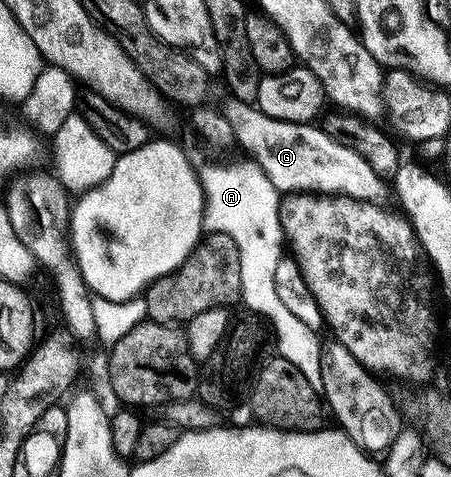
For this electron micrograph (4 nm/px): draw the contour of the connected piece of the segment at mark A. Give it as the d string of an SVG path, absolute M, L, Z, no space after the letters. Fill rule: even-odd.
M250 159L246 161L244 165L210 169L206 174L201 174L206 195L205 228L209 232L232 235L232 239L236 239L236 247L240 251L241 304L246 304L251 314L265 319L272 326L276 345L278 341L277 356L292 363L304 379L316 377L320 381L323 342L318 341L319 334L304 327L304 323L300 323L300 319L296 319L296 315L280 303L280 295L276 295L276 263L280 263L284 256L284 236L278 214L280 194L259 165Z

